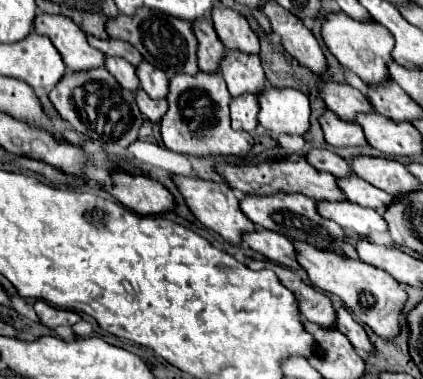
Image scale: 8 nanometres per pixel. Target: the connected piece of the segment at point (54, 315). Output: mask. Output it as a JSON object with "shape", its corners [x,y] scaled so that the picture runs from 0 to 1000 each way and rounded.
{"shape":[[[90,792],[80,802],[80,818],[85,828],[95,834],[99,855],[113,860],[113,865],[137,865],[137,860],[175,860],[180,850],[189,850],[189,828],[170,823],[170,818],[147,818],[147,813],[132,813],[132,807],[118,807],[99,792]]]}

